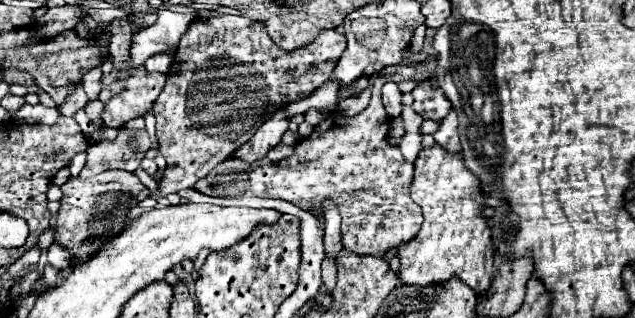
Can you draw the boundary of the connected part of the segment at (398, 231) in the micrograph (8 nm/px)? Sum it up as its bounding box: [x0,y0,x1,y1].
[195,73,423,257]

